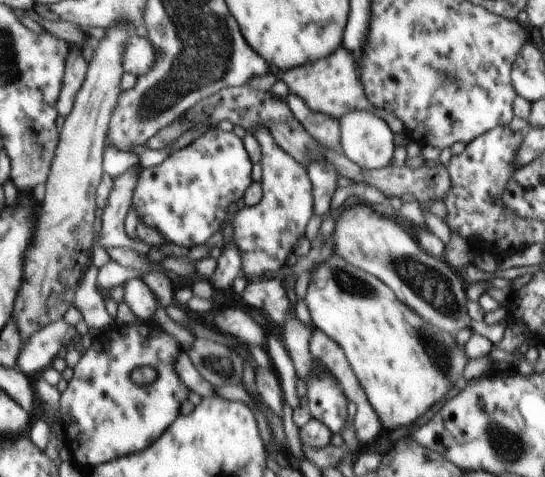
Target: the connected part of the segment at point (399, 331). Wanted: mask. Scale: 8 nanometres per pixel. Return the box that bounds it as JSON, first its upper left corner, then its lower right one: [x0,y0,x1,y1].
[304,253,469,435]

